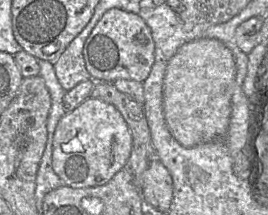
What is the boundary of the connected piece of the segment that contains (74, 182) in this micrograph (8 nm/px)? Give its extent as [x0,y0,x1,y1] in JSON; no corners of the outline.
[53,97,133,186]

